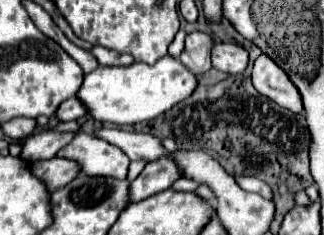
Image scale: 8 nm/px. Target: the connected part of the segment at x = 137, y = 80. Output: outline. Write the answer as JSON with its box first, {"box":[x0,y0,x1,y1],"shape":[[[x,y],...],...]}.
{"box":[77,56,197,126],"shape":[[[163,56],[153,66],[131,64],[127,68],[99,66],[85,74],[77,98],[87,108],[87,114],[99,122],[111,122],[115,126],[131,126],[137,122],[153,120],[159,114],[171,110],[177,102],[185,100],[197,86],[195,76],[175,58]]]}

